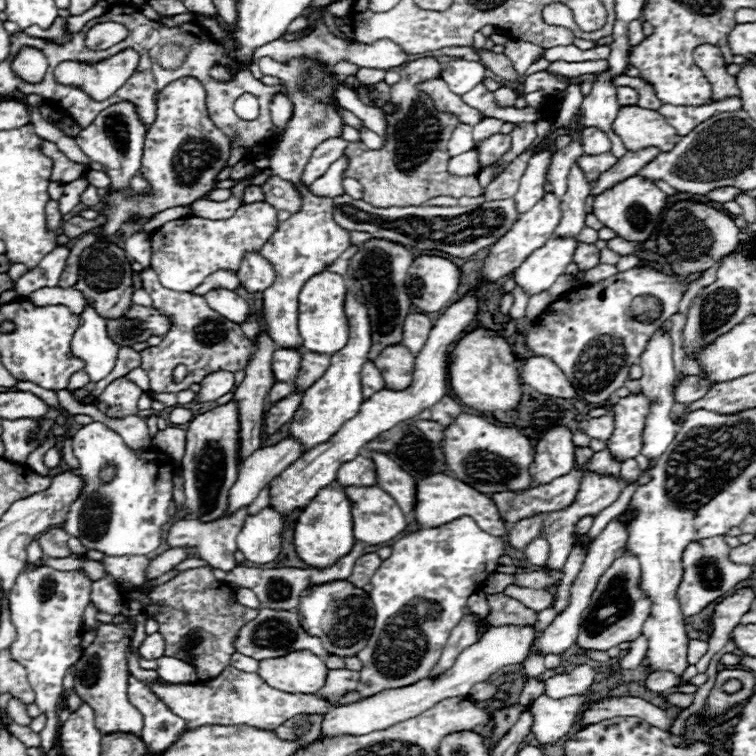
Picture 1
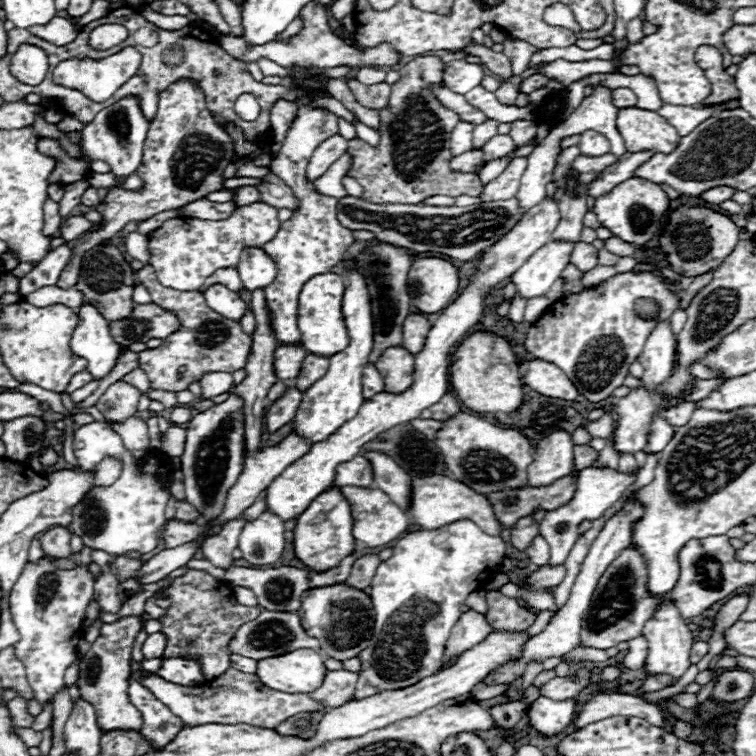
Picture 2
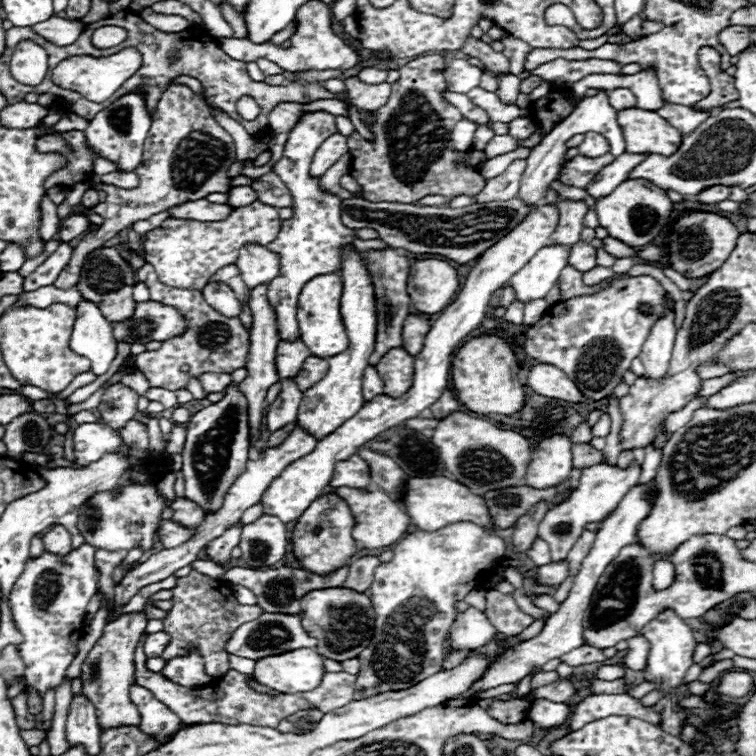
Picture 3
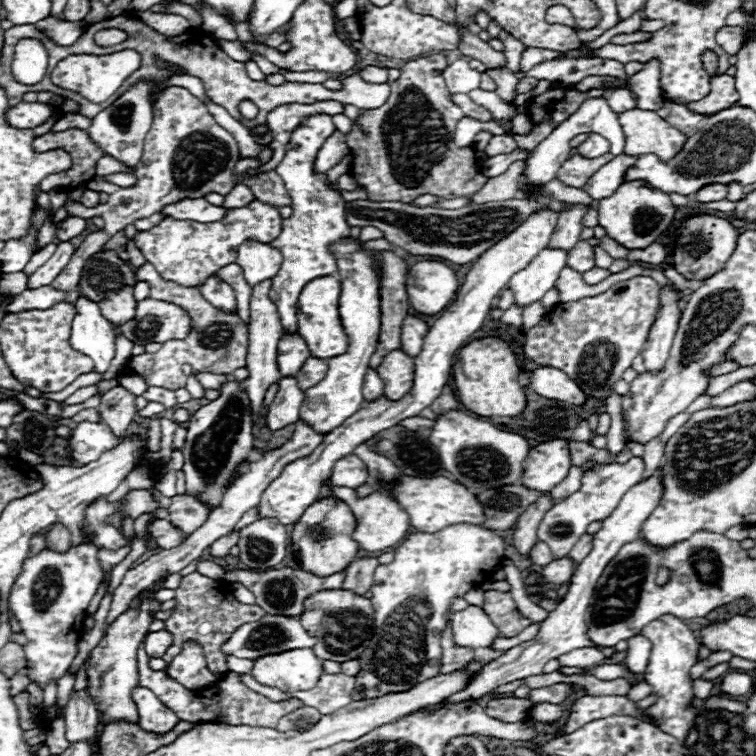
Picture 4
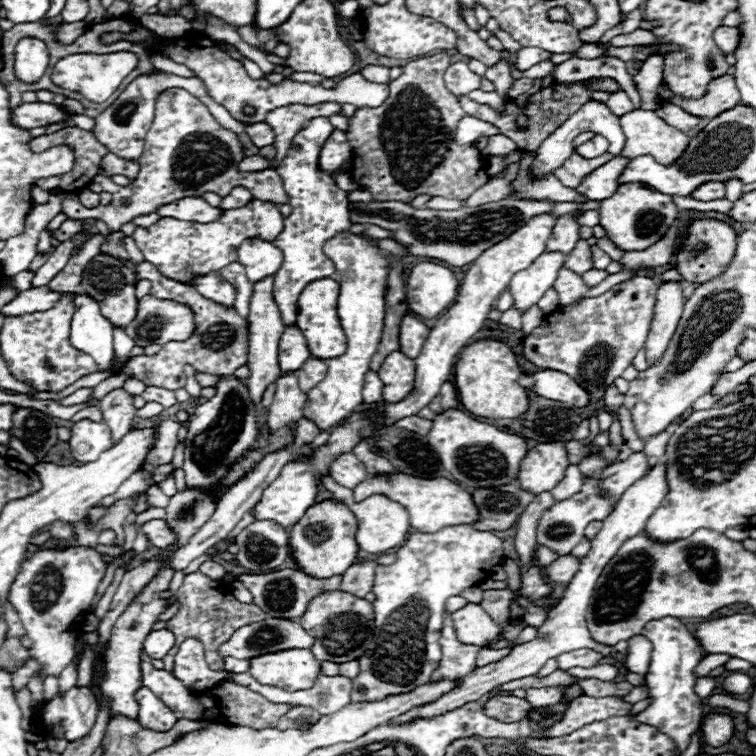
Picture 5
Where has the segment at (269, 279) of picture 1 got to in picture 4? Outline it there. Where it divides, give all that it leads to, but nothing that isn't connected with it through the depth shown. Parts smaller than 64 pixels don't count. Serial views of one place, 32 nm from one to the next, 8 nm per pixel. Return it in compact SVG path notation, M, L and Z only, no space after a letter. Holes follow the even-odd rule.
M248 240L248 244L242 244L238 252L238 264L244 270L248 284L256 286L266 278L276 276L282 264L282 254L270 244L256 244L256 240Z

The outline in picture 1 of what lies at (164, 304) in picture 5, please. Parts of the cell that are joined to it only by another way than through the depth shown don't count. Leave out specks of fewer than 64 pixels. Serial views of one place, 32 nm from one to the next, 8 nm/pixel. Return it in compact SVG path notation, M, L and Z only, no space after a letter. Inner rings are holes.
M132 306L130 312L118 320L106 320L108 334L118 346L132 346L134 342L146 342L150 336L166 336L172 328L172 318L156 312L154 306Z

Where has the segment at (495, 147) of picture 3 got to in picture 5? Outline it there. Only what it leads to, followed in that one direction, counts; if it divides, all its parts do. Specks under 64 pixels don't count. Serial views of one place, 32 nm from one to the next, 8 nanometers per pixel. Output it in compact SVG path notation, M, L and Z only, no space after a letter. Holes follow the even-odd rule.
M490 136L488 138L488 146L482 152L486 156L502 156L502 154L510 154L516 148L518 146L512 140L508 140L506 136Z

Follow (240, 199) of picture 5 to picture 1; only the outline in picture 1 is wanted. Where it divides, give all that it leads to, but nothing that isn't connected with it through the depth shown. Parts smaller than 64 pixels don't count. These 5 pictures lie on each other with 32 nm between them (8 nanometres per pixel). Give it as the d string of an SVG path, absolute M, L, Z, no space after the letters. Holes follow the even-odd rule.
M248 186L244 190L244 196L242 196L242 204L252 204L252 202L262 202L264 200L264 194L260 190L260 186Z

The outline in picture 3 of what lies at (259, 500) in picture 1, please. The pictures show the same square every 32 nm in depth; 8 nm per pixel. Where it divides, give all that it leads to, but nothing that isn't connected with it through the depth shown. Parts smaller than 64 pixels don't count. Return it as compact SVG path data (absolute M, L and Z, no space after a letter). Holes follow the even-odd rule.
M259 502L258 504L250 507L244 514L242 515L240 519L240 525L244 526L249 523L254 522L262 515L262 504Z

